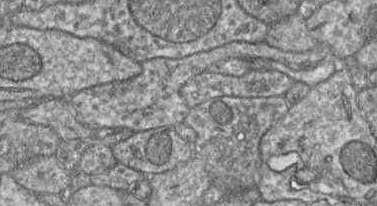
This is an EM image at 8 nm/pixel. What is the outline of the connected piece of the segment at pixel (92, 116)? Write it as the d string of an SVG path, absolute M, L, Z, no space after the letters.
M230 42L209 51L199 52L180 59L153 58L140 63L142 72L126 81L93 86L75 93L69 98L78 120L97 131L101 128L123 127L134 133L173 127L182 123L189 111L180 94L181 87L192 77L206 71L213 63L230 58L263 58L280 62L292 70L303 70L315 66L326 58L331 58L329 47L318 44L305 52L288 52L258 43Z

